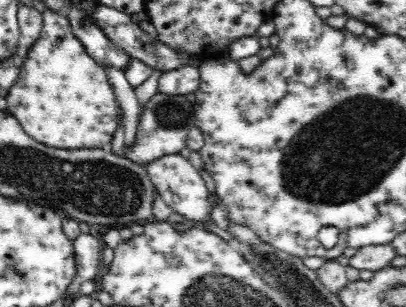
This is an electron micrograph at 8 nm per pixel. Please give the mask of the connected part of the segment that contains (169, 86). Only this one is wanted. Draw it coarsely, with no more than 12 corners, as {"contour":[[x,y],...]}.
{"contour":[[197,65],[163,72],[158,93],[185,96],[199,89]]}

